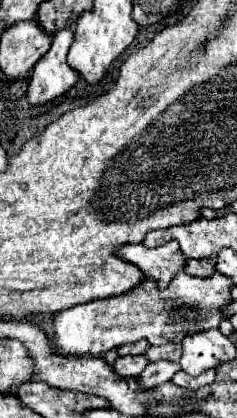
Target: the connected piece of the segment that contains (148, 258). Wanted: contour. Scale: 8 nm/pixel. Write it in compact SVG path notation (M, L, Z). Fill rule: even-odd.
M174 239L154 249L148 249L144 245L122 245L116 255L136 265L146 277L156 279L160 287L166 287L174 277L174 271L182 271L186 261L186 257L182 257L178 241Z

